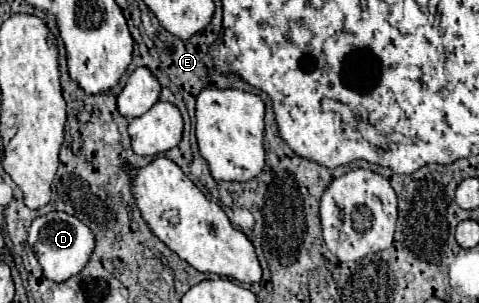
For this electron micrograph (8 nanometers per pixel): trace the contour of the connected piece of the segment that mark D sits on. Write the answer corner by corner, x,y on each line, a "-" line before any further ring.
48,212
46,216
38,216
32,226
28,228
28,246
32,248
34,256
38,258
38,264
42,268
42,274
52,282
66,282
70,276
78,274
92,250
94,250
94,234
88,226
84,226
78,218
66,214
66,212

